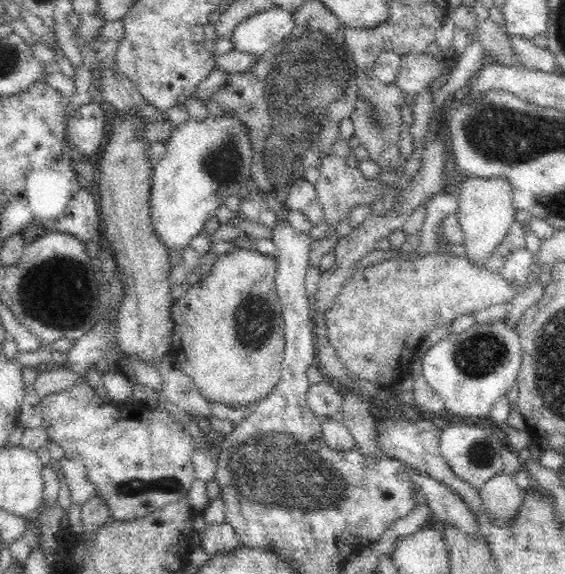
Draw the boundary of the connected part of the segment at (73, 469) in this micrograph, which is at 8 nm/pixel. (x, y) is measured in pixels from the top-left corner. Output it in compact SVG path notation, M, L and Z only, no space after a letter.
M63 457L57 467L61 468L63 477L68 481L71 505L82 509L94 495L97 495L96 488L90 483L84 466L79 461Z

